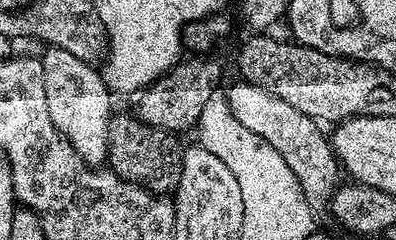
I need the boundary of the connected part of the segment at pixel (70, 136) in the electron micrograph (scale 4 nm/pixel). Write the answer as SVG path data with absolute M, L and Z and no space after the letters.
M47 47L46 53L40 56L42 61L42 77L44 78L44 98L48 102L48 114L52 118L52 126L80 154L83 162L91 166L102 166L108 160L108 122L112 115L110 109L110 92L104 81L98 77L98 68L76 58L66 50Z

